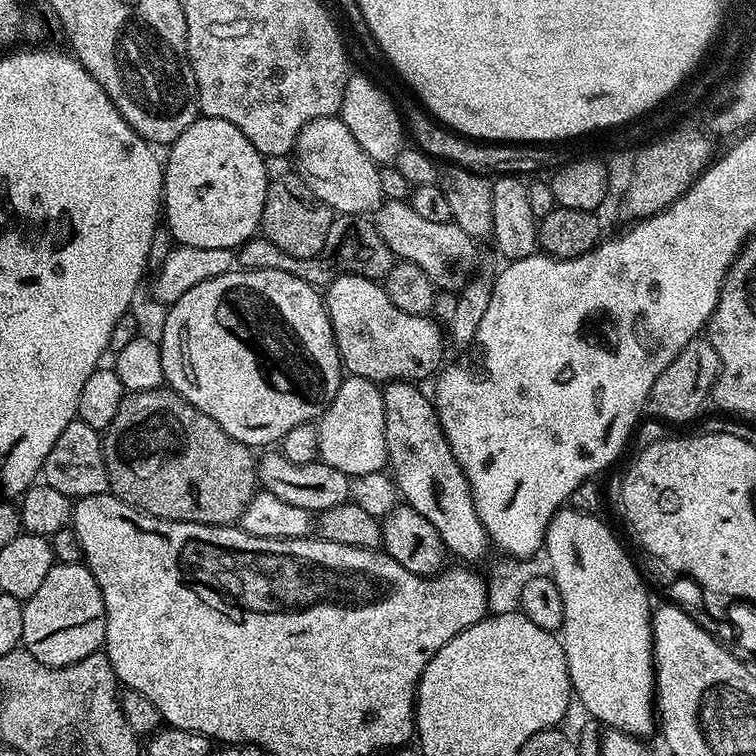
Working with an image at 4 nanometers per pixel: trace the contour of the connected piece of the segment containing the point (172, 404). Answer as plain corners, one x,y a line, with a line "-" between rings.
167,386
151,388
145,392
128,392
114,422
103,429
104,461
111,495
125,500
148,516
163,520
181,520
195,524
232,526
244,513
248,499
258,490
257,457
247,444
230,438
214,418
202,414
186,398

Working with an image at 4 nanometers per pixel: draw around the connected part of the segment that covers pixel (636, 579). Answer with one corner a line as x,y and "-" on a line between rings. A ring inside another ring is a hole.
571,506
559,508
552,515
544,548
552,563
550,575
562,594
564,626
562,643
566,666
570,674
575,699
589,712
593,721
609,724
632,736
648,738
654,732
654,697
656,694
656,669
652,658
653,605
648,605
648,592
640,581
640,572
632,565
620,540
588,510

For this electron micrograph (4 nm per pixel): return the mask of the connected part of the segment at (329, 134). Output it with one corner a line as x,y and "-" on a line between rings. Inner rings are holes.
339,115
311,120
298,134
294,168
310,190
333,213
359,216
375,213
385,199
379,182
377,162
364,152

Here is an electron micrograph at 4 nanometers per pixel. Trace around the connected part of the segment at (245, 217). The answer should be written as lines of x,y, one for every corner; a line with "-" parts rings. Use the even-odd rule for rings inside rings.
201,115
167,149
168,160
163,161
164,195
162,197
162,216
173,241
180,246
199,248
239,249
240,245
257,235
262,218
262,206
266,202
269,178
266,174
264,157
238,130
222,118

